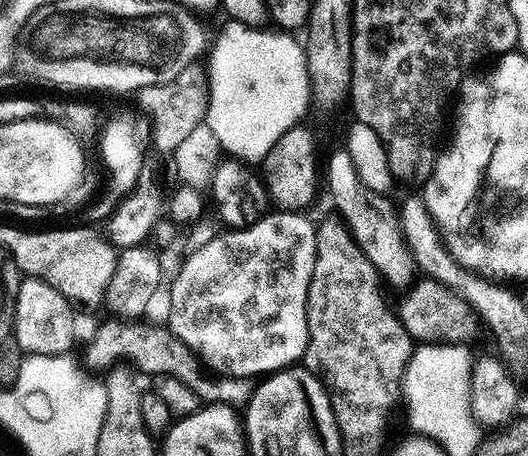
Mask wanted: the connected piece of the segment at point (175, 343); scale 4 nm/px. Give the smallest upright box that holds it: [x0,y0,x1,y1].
[84,317,206,387]

